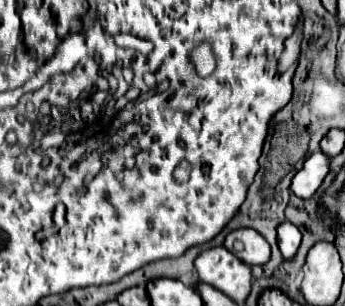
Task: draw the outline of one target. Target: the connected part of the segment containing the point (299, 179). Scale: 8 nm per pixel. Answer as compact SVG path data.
M314 153L306 159L304 167L294 175L292 179L292 185L290 185L290 191L296 195L296 197L302 197L302 199L310 199L316 189L320 187L320 183L324 181L328 173L328 157L324 153Z

